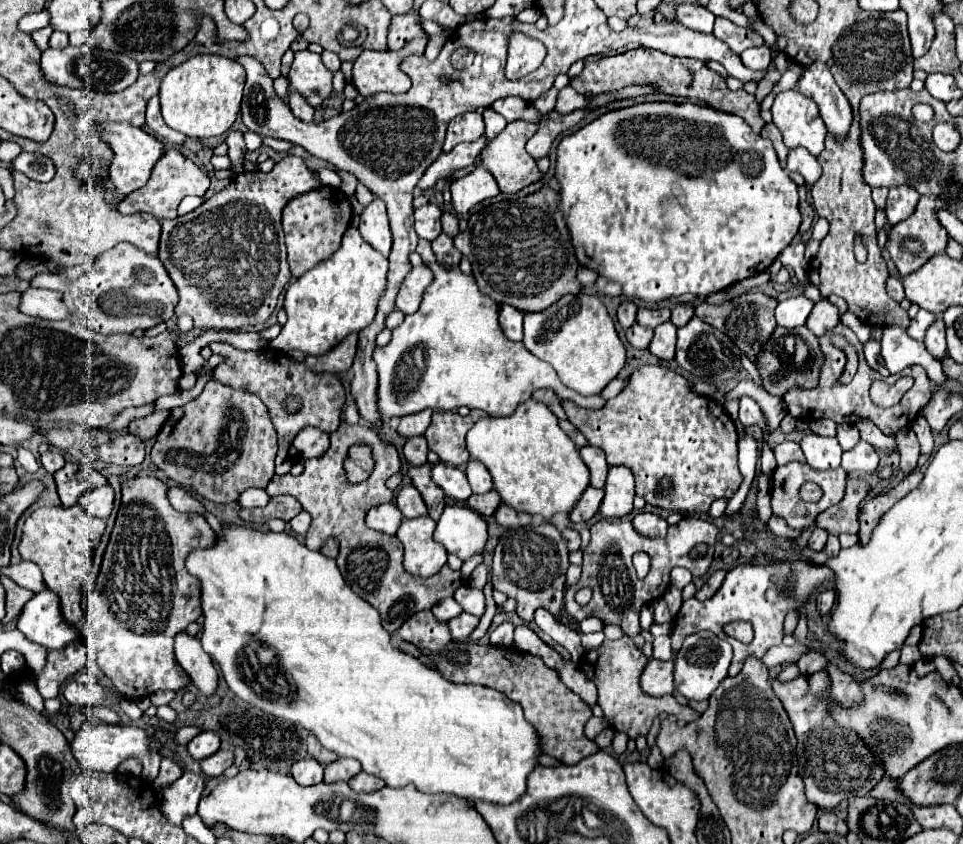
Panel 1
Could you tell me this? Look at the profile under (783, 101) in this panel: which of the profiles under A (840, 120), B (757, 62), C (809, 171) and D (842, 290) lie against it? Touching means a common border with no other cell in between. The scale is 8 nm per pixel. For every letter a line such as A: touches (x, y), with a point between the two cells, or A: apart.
A: touches (817, 107)
B: apart
C: touches (805, 148)
D: touches (823, 147)

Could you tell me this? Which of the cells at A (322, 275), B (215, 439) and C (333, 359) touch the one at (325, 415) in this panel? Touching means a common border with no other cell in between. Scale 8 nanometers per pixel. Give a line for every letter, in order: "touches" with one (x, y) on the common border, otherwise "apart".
A: touches (277, 349)
B: touches (267, 413)
C: touches (319, 372)

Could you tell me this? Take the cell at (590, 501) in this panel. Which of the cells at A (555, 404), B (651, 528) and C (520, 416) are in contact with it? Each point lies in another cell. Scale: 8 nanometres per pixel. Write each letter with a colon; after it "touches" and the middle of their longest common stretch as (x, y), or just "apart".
A: apart
B: apart
C: touches (578, 500)

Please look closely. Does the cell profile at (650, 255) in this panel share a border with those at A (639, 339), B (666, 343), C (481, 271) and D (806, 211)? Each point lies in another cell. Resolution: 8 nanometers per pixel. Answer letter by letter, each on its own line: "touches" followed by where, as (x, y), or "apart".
A: apart
B: apart
C: touches (567, 230)
D: touches (800, 216)

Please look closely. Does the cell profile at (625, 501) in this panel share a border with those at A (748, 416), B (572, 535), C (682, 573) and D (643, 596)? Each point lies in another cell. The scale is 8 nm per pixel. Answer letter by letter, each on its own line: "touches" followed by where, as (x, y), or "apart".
A: apart
B: apart
C: apart
D: touches (615, 517)

